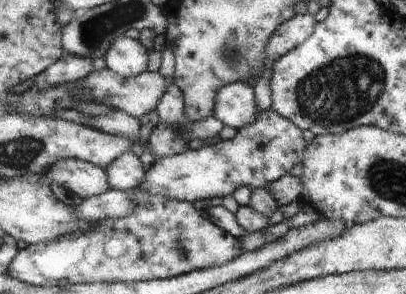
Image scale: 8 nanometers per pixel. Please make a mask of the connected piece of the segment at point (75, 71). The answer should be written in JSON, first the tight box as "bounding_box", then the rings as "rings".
{"bounding_box":[33,53,93,89],"rings":[[[64,53],[64,56],[49,65],[41,76],[33,77],[34,88],[47,89],[47,87],[57,87],[57,85],[71,85],[86,79],[93,71],[91,58],[81,58],[77,55]]]}

